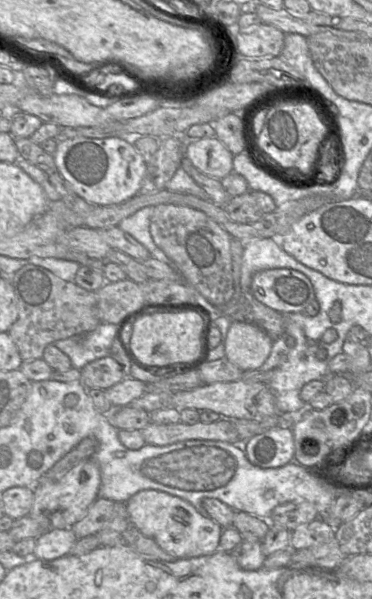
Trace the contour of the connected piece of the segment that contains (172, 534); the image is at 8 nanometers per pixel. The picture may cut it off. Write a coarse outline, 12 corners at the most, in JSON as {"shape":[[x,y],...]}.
{"shape":[[145,489],[126,507],[175,559],[219,550],[223,528],[186,500]]}

